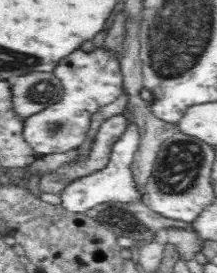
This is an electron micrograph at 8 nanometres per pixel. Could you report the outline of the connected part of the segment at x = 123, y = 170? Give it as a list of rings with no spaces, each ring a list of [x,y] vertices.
[[[130,124],[118,140],[114,141],[108,147],[108,157],[106,157],[104,167],[94,169],[88,175],[74,178],[60,189],[59,194],[61,195],[61,205],[63,208],[74,213],[82,214],[98,203],[109,201],[134,203],[134,201],[144,201],[146,199],[144,192],[140,190],[139,184],[134,179],[131,170],[133,153],[138,149],[139,143],[138,127],[136,124]]]

